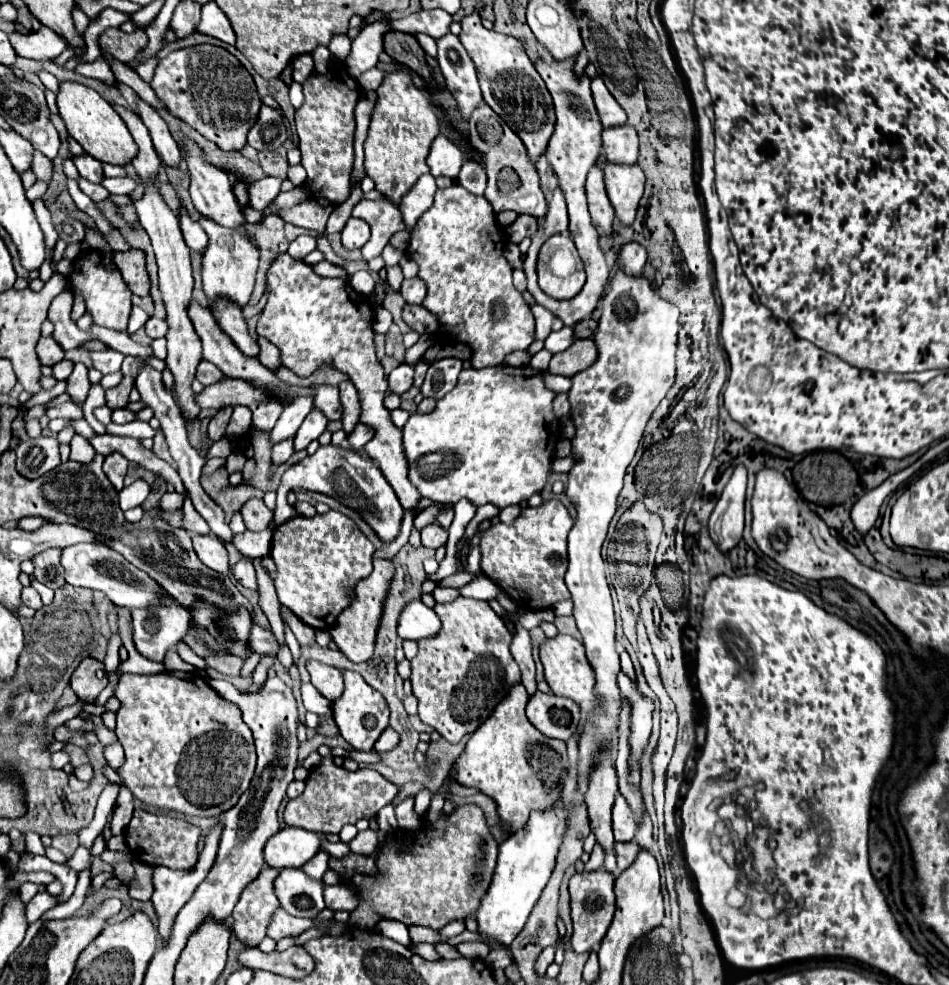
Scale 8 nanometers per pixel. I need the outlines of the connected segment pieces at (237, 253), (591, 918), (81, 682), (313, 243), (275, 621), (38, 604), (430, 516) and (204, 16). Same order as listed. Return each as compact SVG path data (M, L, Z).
M201 216L199 224L209 236L207 248L201 254L203 290L209 302L213 302L217 296L223 296L223 298L237 302L243 308L255 284L255 272L257 272L257 262L259 262L257 248L251 244L251 240L247 240L247 236L243 236L243 232L235 232L235 228L223 228L215 224L213 220L207 220L207 216Z
M603 868L593 872L581 872L575 874L569 882L569 894L571 894L571 920L573 920L573 936L569 938L569 946L575 954L591 952L599 942L603 940L613 912L615 912L615 894L613 894L613 880L615 876L605 872Z
M85 658L71 676L71 688L81 702L95 702L99 690L107 686L105 664L95 658Z
M303 234L303 236L297 236L291 244L289 244L289 254L293 258L305 258L309 252L313 252L317 248L317 238L309 236L309 234Z
M253 558L255 570L257 570L257 586L259 586L257 588L257 592L259 592L259 608L267 616L275 638L281 644L285 644L285 638L283 638L283 628L285 626L283 626L281 616L279 616L279 600L277 600L277 594L275 594L273 580L271 580L271 576L267 576L267 570L261 566L261 560L263 558Z
M29 586L29 588L23 588L23 592L21 592L21 602L23 602L23 606L29 606L29 608L33 608L33 610L41 610L43 608L43 602L41 602L41 596Z
M433 504L433 506L427 506L427 508L423 508L417 516L415 516L415 526L421 530L423 526L427 526L427 524L431 524L431 522L435 522L435 516L439 514L439 512L443 512L443 510L449 510L451 506L449 504Z
M209 2L201 8L201 22L197 26L197 32L219 38L227 44L235 44L235 32L231 28L231 22L225 18L225 12L215 2Z

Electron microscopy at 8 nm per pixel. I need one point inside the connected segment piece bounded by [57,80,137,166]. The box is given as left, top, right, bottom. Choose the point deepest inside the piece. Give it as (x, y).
(90, 120)

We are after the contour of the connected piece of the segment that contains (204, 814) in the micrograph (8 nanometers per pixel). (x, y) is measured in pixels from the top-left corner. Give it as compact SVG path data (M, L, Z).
M161 672L161 674L123 674L117 686L117 698L121 702L121 708L117 712L117 738L121 740L123 748L125 748L125 762L123 766L117 770L121 782L131 790L131 794L135 796L135 800L165 810L165 812L177 812L183 816L197 816L197 818L213 818L219 816L223 812L227 812L229 808L233 808L239 800L239 796L249 788L249 782L253 778L253 770L255 770L255 744L251 740L251 730L247 728L247 724L243 724L241 712L235 704L227 702L225 698L221 698L197 672Z

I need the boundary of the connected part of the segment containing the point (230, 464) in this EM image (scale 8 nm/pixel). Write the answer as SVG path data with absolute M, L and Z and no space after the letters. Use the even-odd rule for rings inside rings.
M231 452L229 456L227 456L227 472L231 474L231 472L235 472L235 470L241 470L243 468L243 464L245 464L245 454L241 454L241 452Z

